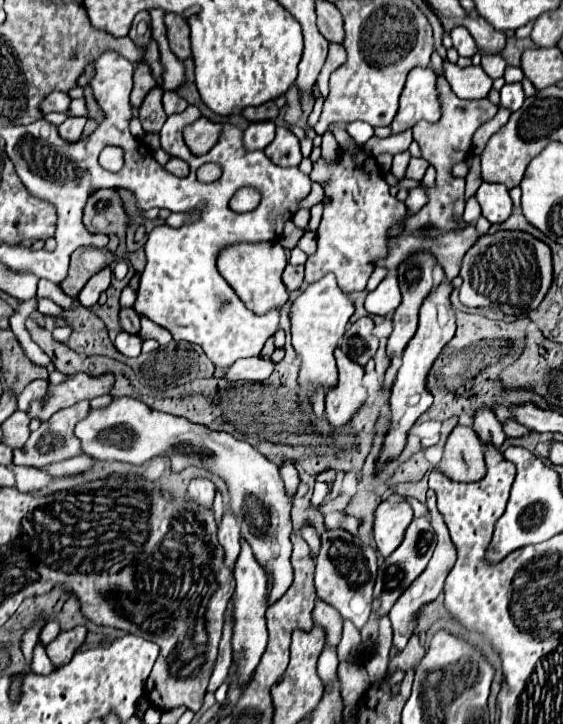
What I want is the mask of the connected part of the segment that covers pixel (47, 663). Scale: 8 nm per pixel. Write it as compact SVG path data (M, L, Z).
M37 645L35 651L33 651L33 663L31 663L31 669L33 669L33 671L53 671L53 669L55 669L55 665L53 665L51 659L47 657L43 645Z

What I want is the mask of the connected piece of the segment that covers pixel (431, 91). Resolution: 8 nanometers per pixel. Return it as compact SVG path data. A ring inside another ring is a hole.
M411 69L407 75L405 89L401 93L399 111L391 123L391 133L401 133L411 129L417 121L437 121L439 119L439 99L435 91L437 73L427 69Z

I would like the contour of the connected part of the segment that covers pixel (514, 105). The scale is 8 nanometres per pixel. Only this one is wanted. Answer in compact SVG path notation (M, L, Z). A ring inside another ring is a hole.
M505 83L501 89L501 107L507 107L509 111L517 111L525 101L523 85L521 83Z

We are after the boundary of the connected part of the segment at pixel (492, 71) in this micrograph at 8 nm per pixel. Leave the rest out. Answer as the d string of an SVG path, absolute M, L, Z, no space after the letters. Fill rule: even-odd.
M483 53L481 67L483 67L483 71L485 71L491 79L497 79L497 77L503 75L507 63L505 63L505 59L503 59L501 55L487 55L487 53Z

